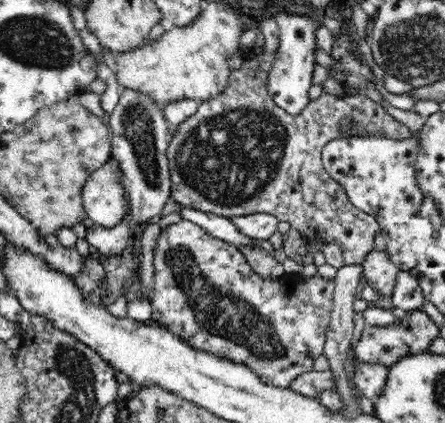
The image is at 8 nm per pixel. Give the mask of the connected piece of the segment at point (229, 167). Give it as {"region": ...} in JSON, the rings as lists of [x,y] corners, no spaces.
{"region":[[[275,18],[261,21],[259,26],[262,35],[264,35],[264,46],[256,46],[252,50],[249,50],[243,61],[242,67],[238,70],[231,71],[226,89],[216,97],[210,98],[206,102],[200,102],[197,111],[191,117],[182,121],[182,123],[169,133],[170,141],[166,149],[166,158],[168,158],[168,172],[170,172],[170,197],[174,199],[175,203],[182,205],[182,207],[192,208],[220,217],[231,218],[252,215],[255,213],[271,213],[272,215],[275,215],[279,221],[287,221],[292,229],[299,231],[303,237],[310,242],[320,241],[326,244],[336,244],[340,246],[343,251],[343,258],[346,265],[361,264],[368,251],[372,251],[372,249],[375,248],[374,235],[381,230],[380,224],[378,224],[378,220],[376,220],[374,214],[360,211],[350,203],[348,196],[346,196],[346,192],[344,192],[344,188],[342,188],[338,182],[334,181],[326,171],[326,168],[324,168],[321,158],[322,149],[328,141],[332,141],[334,137],[340,135],[340,132],[343,129],[343,119],[348,119],[350,126],[352,126],[352,132],[361,133],[361,135],[379,133],[384,137],[390,137],[392,139],[406,139],[406,137],[410,137],[411,133],[404,127],[404,125],[402,125],[402,123],[398,123],[394,117],[390,116],[384,110],[382,105],[375,103],[366,95],[362,96],[362,94],[356,94],[354,96],[345,95],[343,97],[322,94],[315,101],[309,102],[303,109],[304,113],[302,113],[302,115],[298,115],[298,117],[288,115],[287,111],[284,111],[280,106],[274,104],[274,101],[272,101],[267,90],[267,79],[277,54],[277,47],[279,46],[279,27]]]}

